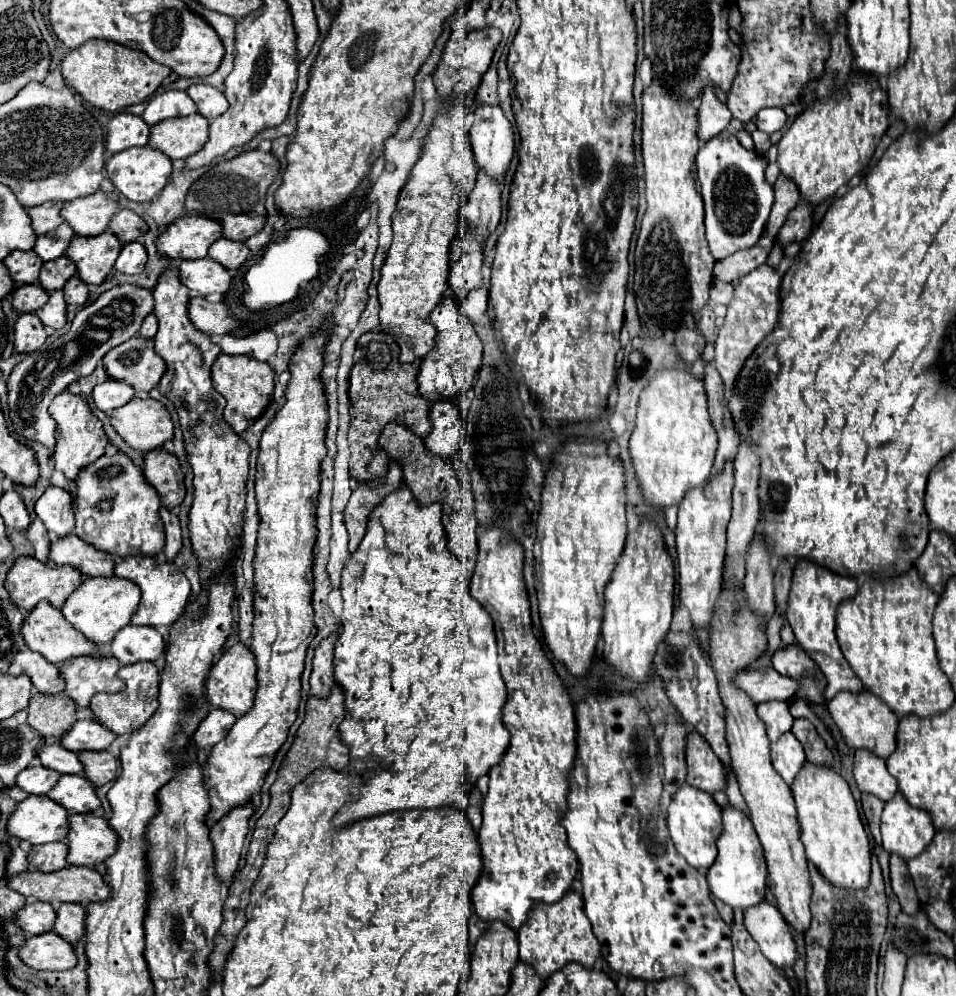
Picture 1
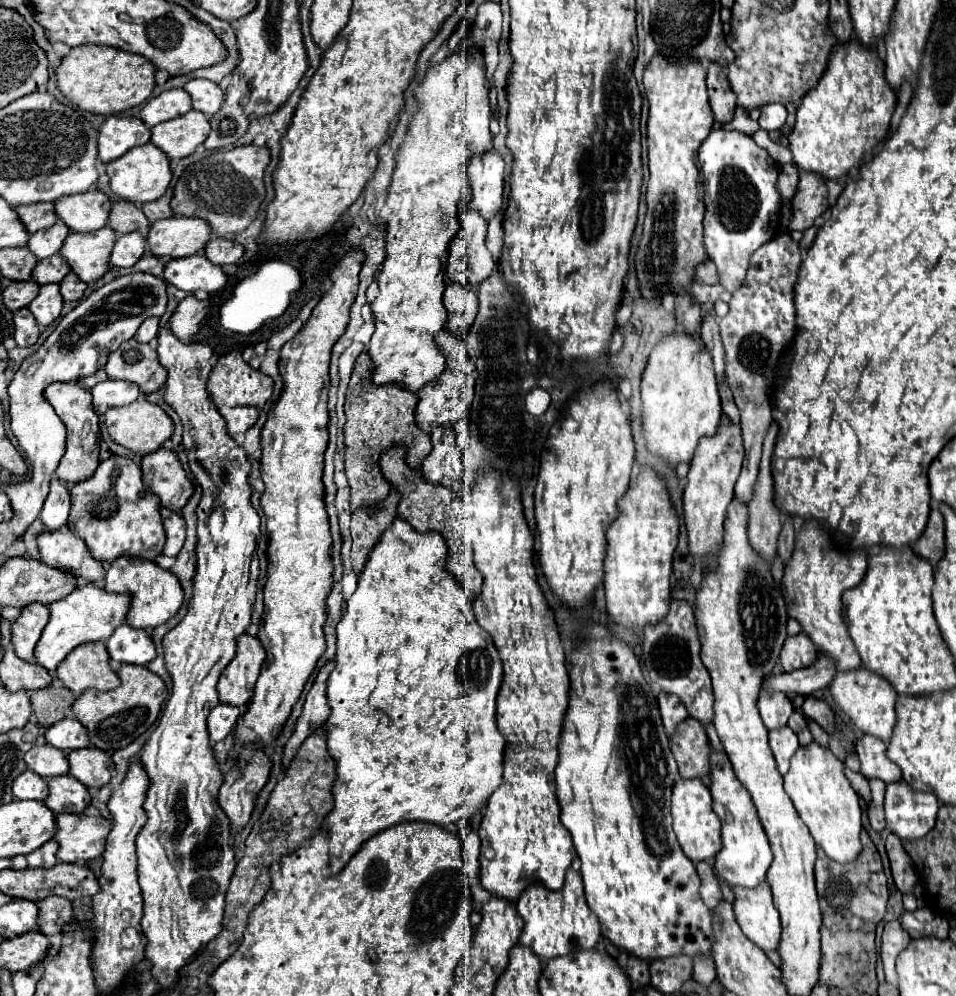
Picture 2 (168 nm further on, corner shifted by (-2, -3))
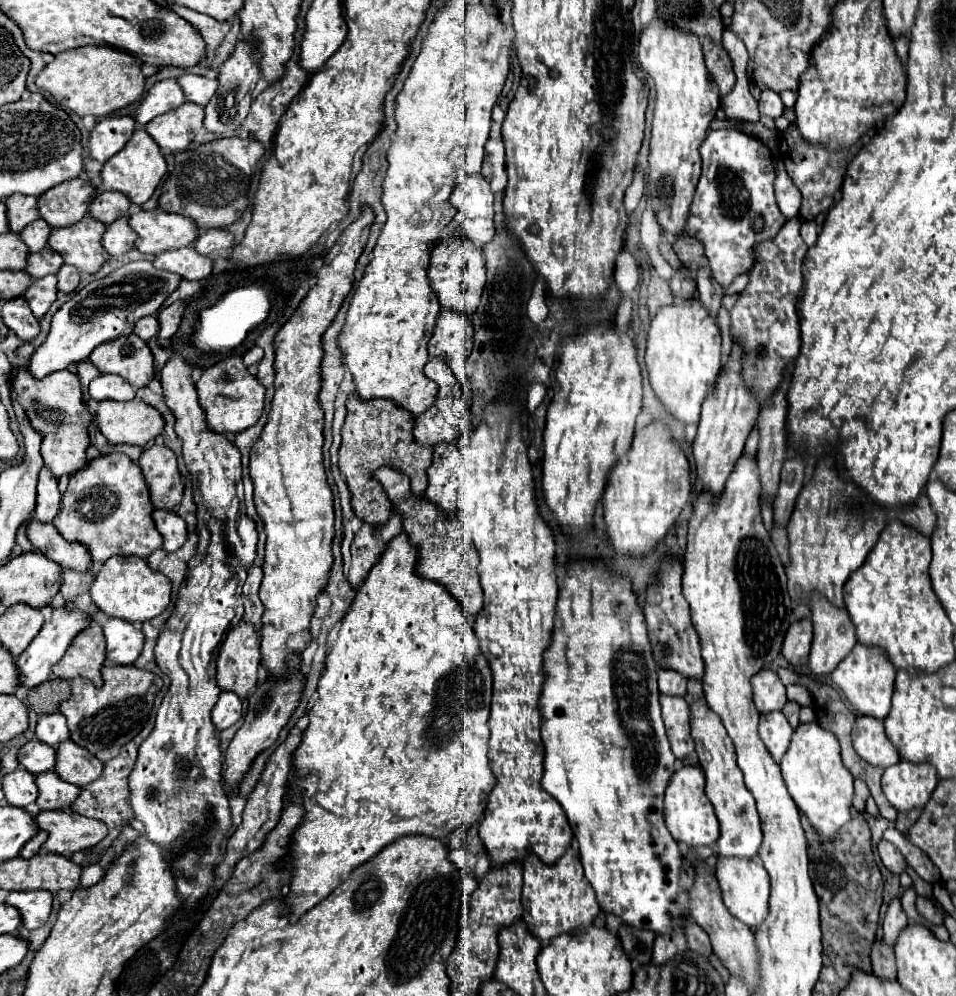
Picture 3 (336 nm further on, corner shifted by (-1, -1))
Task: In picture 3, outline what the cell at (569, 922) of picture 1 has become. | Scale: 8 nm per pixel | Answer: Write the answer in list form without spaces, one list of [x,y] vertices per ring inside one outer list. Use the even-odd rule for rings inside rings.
[[[568,847],[566,853],[552,865],[540,861],[534,853],[524,857],[524,887],[522,887],[522,905],[524,905],[524,921],[528,923],[534,937],[538,937],[544,945],[554,939],[558,933],[574,931],[576,927],[586,927],[600,913],[596,903],[594,889],[584,877],[584,869],[580,863],[580,855],[576,849]]]

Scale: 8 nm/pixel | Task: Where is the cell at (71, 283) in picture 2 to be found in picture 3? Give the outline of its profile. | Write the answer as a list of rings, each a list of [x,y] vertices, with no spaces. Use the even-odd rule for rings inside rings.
[[[62,265],[62,269],[58,271],[58,289],[62,293],[72,293],[72,291],[76,291],[78,283],[80,283],[78,269],[72,265]]]

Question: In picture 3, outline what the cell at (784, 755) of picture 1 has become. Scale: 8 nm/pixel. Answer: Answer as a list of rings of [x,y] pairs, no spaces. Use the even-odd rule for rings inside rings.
[[[770,711],[770,713],[760,713],[760,737],[770,751],[772,759],[780,763],[784,757],[790,737],[792,737],[792,727],[788,719],[782,715],[782,711]]]

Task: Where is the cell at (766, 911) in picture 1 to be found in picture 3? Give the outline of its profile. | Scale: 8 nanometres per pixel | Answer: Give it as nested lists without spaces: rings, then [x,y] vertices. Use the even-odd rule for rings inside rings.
[[[718,857],[716,863],[716,879],[722,889],[722,899],[728,911],[738,917],[748,927],[756,927],[764,921],[768,913],[768,895],[770,895],[770,881],[766,869],[760,865],[758,859],[742,859],[742,857]]]

